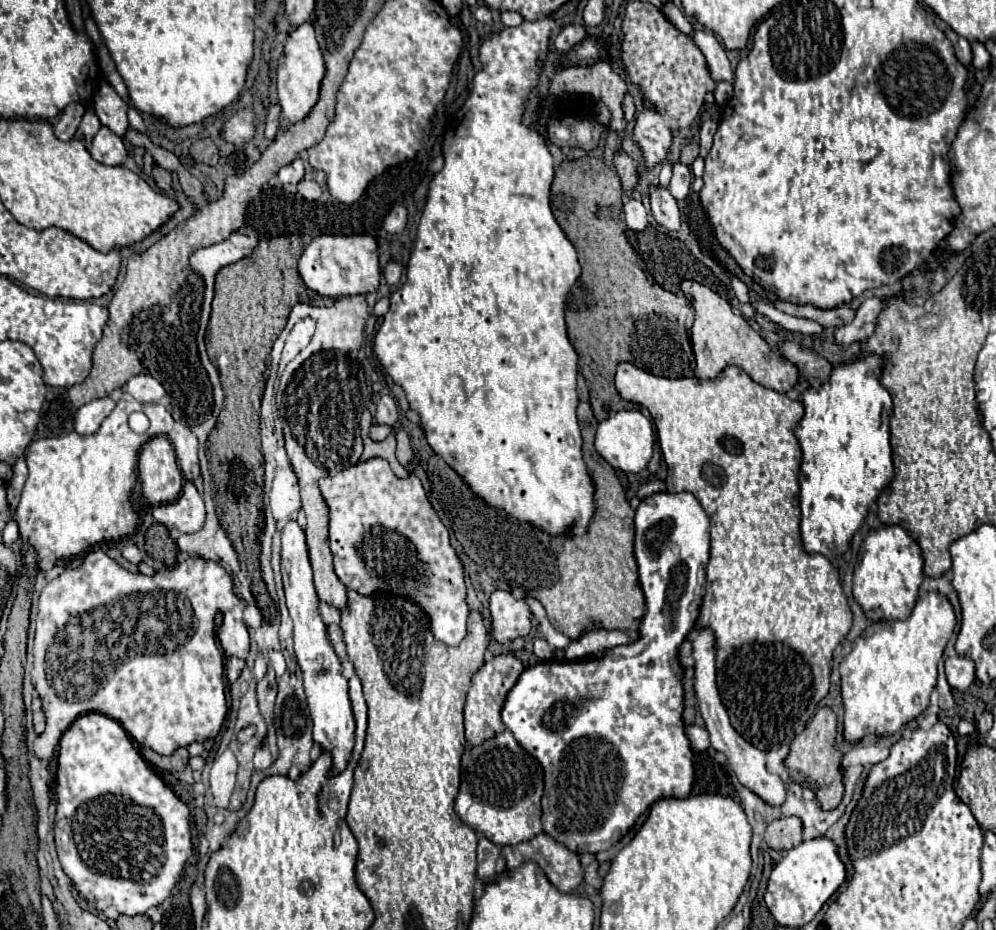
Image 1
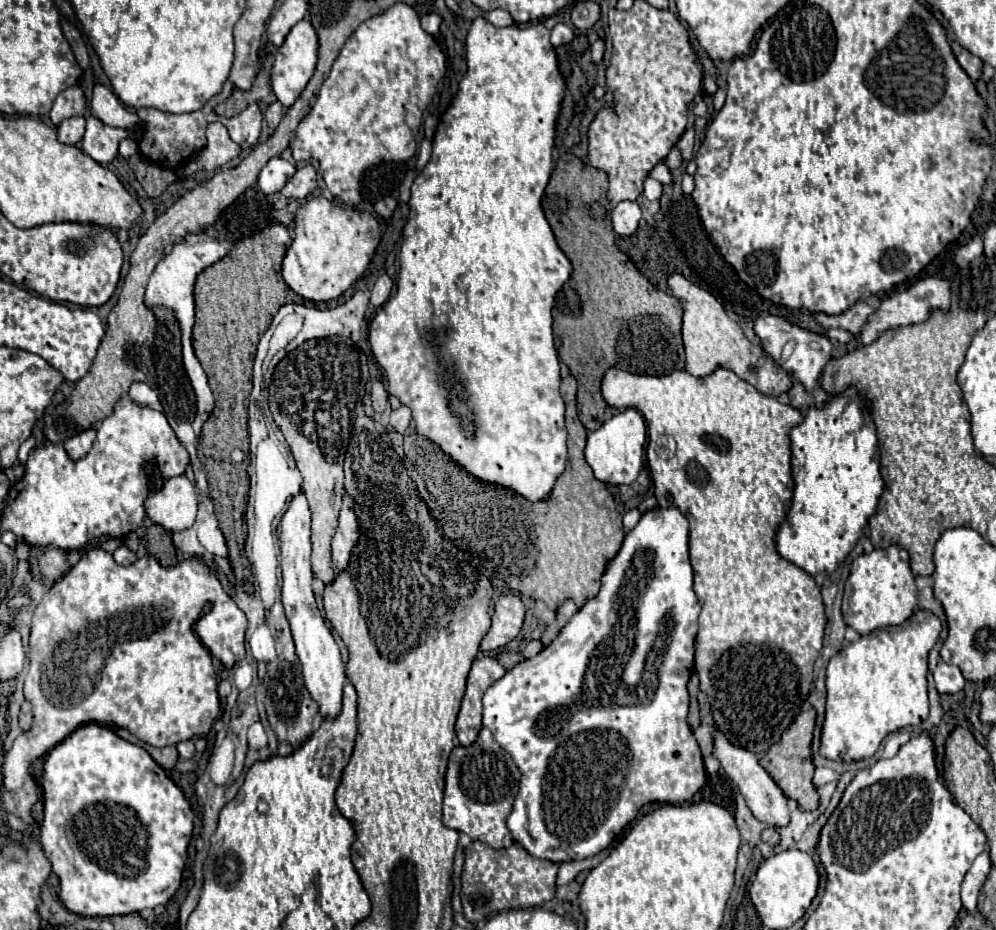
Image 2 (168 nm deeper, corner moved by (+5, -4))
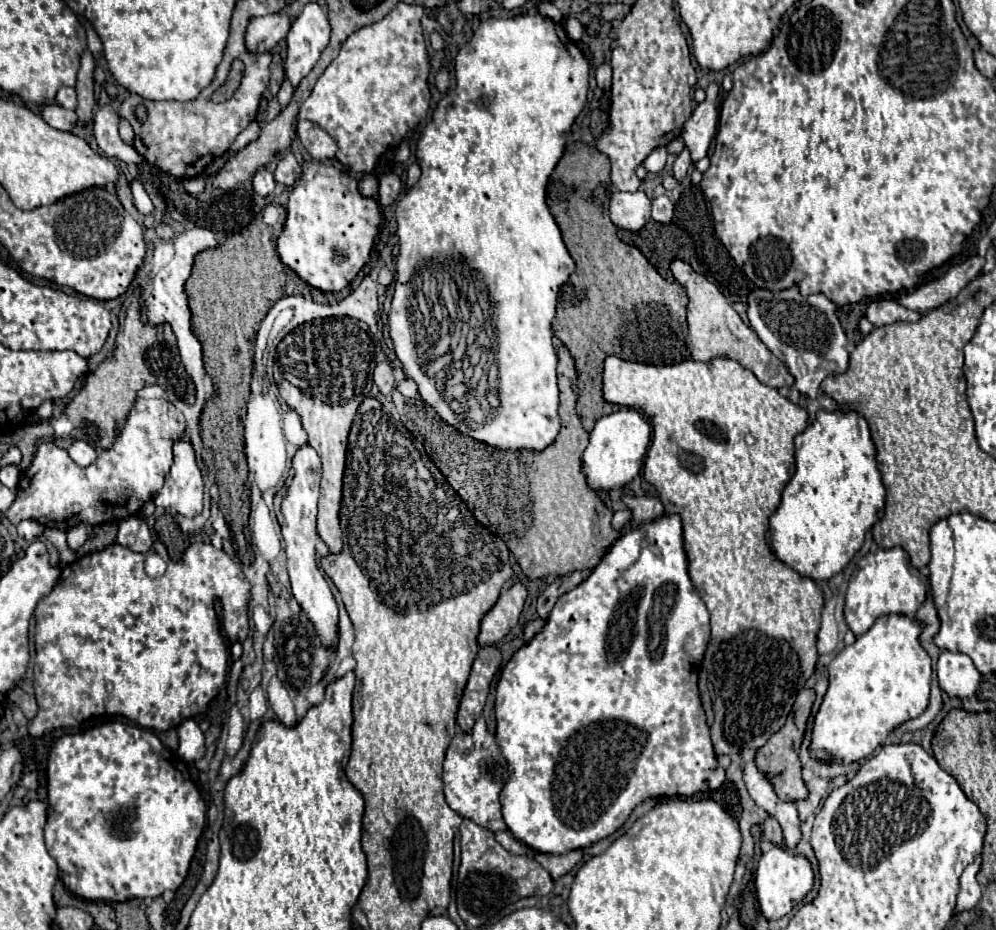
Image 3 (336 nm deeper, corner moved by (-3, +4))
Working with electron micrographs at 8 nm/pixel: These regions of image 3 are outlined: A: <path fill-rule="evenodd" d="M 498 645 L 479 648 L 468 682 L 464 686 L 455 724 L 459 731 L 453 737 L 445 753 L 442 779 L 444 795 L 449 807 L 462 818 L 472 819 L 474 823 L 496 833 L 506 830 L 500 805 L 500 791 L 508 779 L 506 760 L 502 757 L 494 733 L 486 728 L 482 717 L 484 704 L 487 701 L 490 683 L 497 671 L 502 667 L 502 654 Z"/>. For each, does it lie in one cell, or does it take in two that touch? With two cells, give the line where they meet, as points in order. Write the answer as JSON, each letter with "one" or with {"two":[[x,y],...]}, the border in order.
{"A":{"two":[[481,716],[473,723],[468,732],[459,730]]}}

